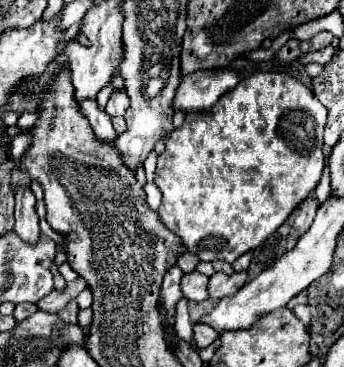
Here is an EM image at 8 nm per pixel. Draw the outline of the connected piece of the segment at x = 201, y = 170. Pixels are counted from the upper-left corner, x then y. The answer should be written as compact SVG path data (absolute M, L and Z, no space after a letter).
M258 71L258 73L252 73L250 77L242 79L242 83L238 83L236 89L228 91L226 95L222 95L220 101L210 111L200 113L200 117L190 121L190 123L184 121L182 127L178 127L176 131L172 131L168 135L166 151L158 157L156 175L154 175L154 183L162 191L162 205L160 205L160 211L158 211L162 223L172 233L176 233L182 239L184 247L188 251L196 253L202 261L222 259L222 261L234 263L246 251L256 249L264 239L268 239L288 219L288 215L294 211L294 207L316 189L316 185L318 185L318 181L322 177L322 169L324 169L322 129L324 129L324 123L326 123L326 113L328 113L326 107L312 95L312 91L292 75L286 75L286 73L280 73L280 71Z

